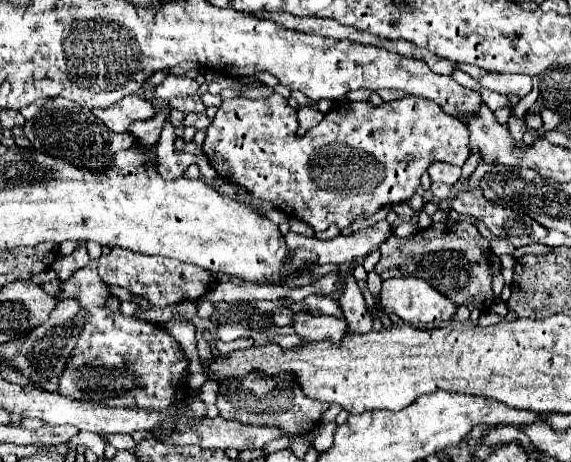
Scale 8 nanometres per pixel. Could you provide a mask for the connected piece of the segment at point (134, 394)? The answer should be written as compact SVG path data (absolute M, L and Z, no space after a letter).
M89 261L87 267L75 271L71 279L63 283L63 293L57 295L57 299L69 299L69 297L79 299L79 303L87 309L89 315L83 333L77 341L77 347L73 349L73 357L61 377L61 385L57 393L79 401L87 399L93 403L103 403L107 407L143 407L143 409L163 409L163 411L169 409L175 403L175 393L181 389L179 385L175 385L175 381L179 381L179 377L183 377L189 369L189 361L185 353L179 349L175 337L171 337L155 323L139 321L135 317L125 317L121 313L109 311L105 307L107 287L97 275L97 261Z

